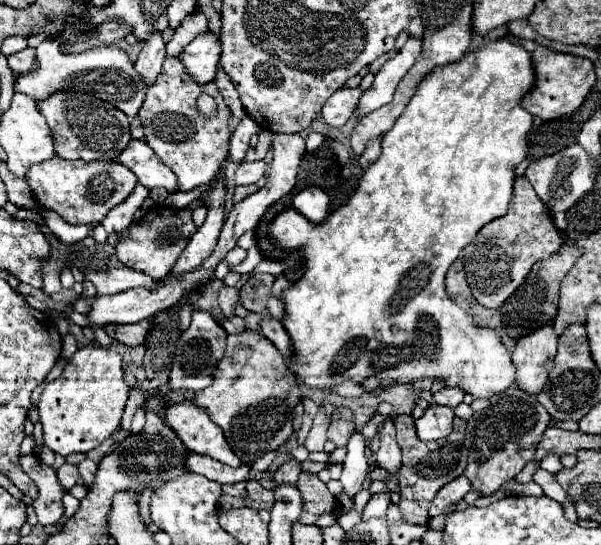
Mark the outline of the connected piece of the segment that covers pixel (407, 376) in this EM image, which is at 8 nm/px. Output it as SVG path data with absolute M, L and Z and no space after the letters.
M499 38L495 42L489 42L483 50L479 48L477 52L471 52L467 58L463 58L459 62L437 68L433 74L429 74L419 84L419 88L417 88L415 96L411 98L411 102L407 104L405 112L397 118L395 126L383 136L383 152L381 152L379 160L373 162L365 170L365 174L359 180L359 188L343 206L333 210L329 214L329 218L325 218L321 224L313 224L311 220L307 220L303 214L299 214L293 208L281 212L269 224L271 238L281 248L297 250L305 258L303 276L295 284L291 284L287 290L283 290L283 294L279 296L279 300L285 306L285 318L281 320L281 324L285 326L287 334L291 336L291 348L293 348L293 356L289 358L287 368L305 386L329 392L335 384L341 384L341 380L337 380L341 376L351 378L357 384L363 384L365 378L369 378L369 376L377 376L379 380L389 380L389 382L397 382L397 384L413 384L417 380L431 378L431 380L441 380L447 388L461 388L465 394L471 394L473 398L491 398L495 394L501 394L501 392L517 386L515 366L511 362L509 350L501 342L501 336L493 328L481 328L479 324L475 324L473 318L469 318L467 312L463 308L459 308L447 296L445 274L447 274L447 268L459 256L459 252L475 238L475 234L487 222L491 222L499 216L505 216L505 212L507 212L507 204L509 204L509 198L513 192L515 168L527 154L527 132L531 130L533 116L521 108L521 98L531 90L533 80L535 80L535 74L533 74L533 64L531 64L529 52L523 50L521 46L509 42L507 38L505 40Z

